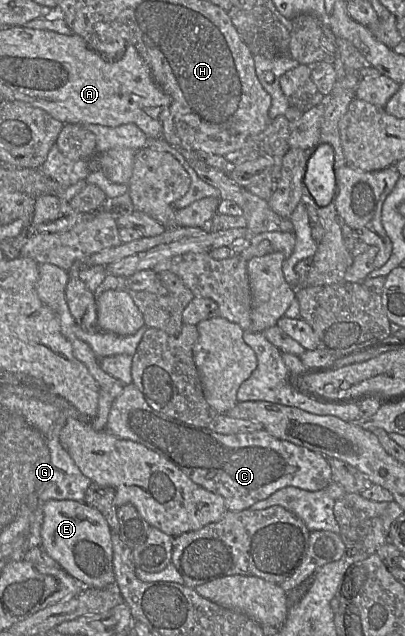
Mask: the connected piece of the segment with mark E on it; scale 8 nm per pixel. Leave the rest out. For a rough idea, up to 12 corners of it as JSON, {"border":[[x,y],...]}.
{"border":[[85,502],[43,504],[41,546],[95,589],[117,585],[112,530]]}

